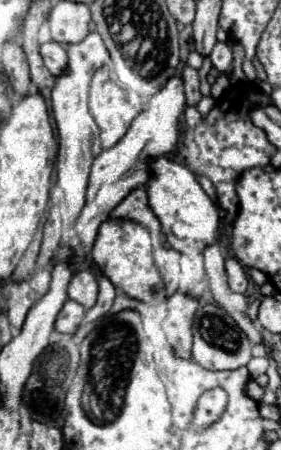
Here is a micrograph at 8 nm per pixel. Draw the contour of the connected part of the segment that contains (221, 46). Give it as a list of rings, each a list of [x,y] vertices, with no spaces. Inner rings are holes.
[[[216,43],[210,59],[212,59],[212,67],[222,75],[228,73],[232,67],[232,51],[226,43]]]

